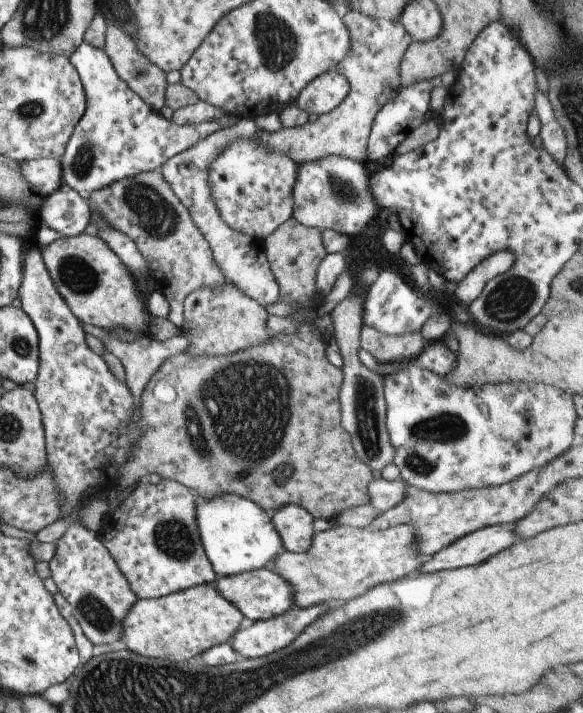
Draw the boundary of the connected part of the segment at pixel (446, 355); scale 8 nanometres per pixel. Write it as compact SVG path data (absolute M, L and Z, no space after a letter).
M445 339L428 341L416 363L419 368L434 372L442 378L452 374L452 370L456 368L457 356L445 344Z

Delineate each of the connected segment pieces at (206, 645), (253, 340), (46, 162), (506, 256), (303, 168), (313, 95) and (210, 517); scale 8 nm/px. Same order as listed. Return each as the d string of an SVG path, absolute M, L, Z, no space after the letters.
M202 585L182 590L156 599L138 599L136 606L128 610L124 618L124 634L121 646L146 658L166 659L172 662L191 661L194 656L206 652L213 646L224 644L238 632L244 614L232 602L228 602L218 588Z
M224 284L218 290L196 290L185 300L183 326L180 328L188 338L186 353L192 358L218 358L232 356L238 350L262 342L266 344L275 335L267 326L269 316L264 306L242 294L234 284Z
M34 159L20 163L19 168L40 195L49 196L63 184L63 168L58 159Z
M498 252L486 258L476 266L463 280L460 280L455 291L461 303L470 304L482 294L484 286L500 273L507 272L514 264L514 256L509 252Z
M326 156L298 165L292 217L302 226L320 231L336 229L346 237L358 236L381 209L368 190L369 176L363 162L344 156Z
M330 70L314 78L314 81L298 94L294 103L308 115L328 114L348 98L350 90L350 82L346 80L346 76Z
M220 494L220 498L202 498L197 496L196 504L198 504L198 532L200 539L206 552L206 557L216 575L220 578L230 578L236 574L244 574L252 572L252 570L264 570L271 567L276 562L276 558L284 552L284 542L276 530L276 526L272 524L271 514L264 509L259 508L254 502L240 496L232 496L232 494Z

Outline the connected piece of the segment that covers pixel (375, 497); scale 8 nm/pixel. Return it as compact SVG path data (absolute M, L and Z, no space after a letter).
M401 477L393 481L384 480L384 478L372 480L372 484L368 484L370 505L381 513L388 512L390 508L398 506L404 500L408 486L410 484Z

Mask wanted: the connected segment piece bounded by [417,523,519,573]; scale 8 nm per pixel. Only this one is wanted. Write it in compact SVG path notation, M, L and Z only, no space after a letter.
M514 523L488 526L464 538L448 544L444 550L434 554L422 564L419 572L439 572L458 569L460 566L480 564L486 558L514 546L518 536L514 534Z

